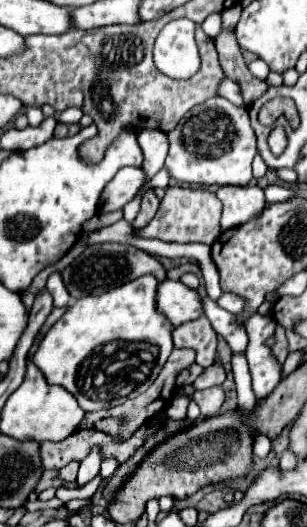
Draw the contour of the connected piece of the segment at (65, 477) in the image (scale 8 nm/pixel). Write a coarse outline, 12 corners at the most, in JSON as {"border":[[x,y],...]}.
{"border":[[80,461],[64,465],[58,471],[58,479],[74,483]]}

